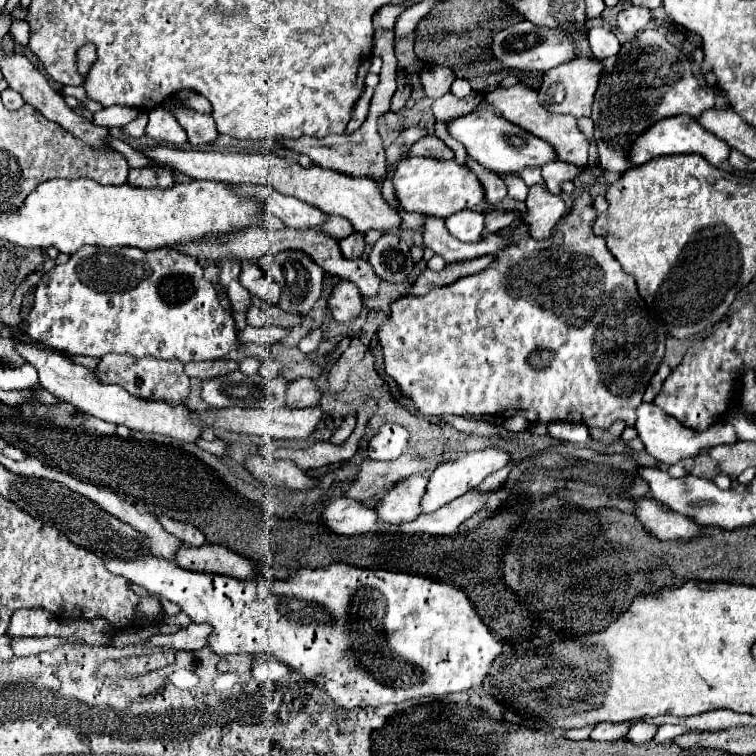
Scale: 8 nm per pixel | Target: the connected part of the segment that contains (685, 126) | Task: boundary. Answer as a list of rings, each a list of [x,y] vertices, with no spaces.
[[[673,116],[669,120],[657,122],[649,132],[643,132],[643,136],[637,138],[637,144],[633,144],[631,152],[631,164],[645,164],[651,158],[667,156],[667,154],[701,154],[709,164],[721,166],[729,158],[729,144],[721,138],[717,138],[713,132],[699,126],[697,118],[693,116]]]

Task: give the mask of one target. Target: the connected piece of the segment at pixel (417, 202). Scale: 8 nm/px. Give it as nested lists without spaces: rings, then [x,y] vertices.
[[[405,158],[393,176],[395,194],[407,212],[419,212],[425,216],[445,218],[453,212],[477,208],[485,200],[485,190],[477,174],[457,160],[437,160],[437,158]]]

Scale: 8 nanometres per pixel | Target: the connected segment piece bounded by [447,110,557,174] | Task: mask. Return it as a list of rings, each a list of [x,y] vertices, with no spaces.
[[[477,110],[471,112],[469,116],[451,120],[447,124],[447,130],[455,140],[459,140],[467,148],[467,154],[471,158],[475,158],[479,164],[487,166],[497,174],[511,174],[511,172],[517,174],[527,166],[541,168],[543,164],[557,160],[557,154],[549,142],[533,136],[531,132],[525,132],[521,126],[511,124],[509,120],[497,116],[491,110]]]

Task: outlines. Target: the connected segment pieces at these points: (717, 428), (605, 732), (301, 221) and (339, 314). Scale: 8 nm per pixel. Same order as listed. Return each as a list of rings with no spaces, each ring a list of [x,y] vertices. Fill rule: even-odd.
[[[641,404],[637,408],[637,422],[635,422],[635,430],[641,438],[641,442],[645,444],[645,450],[659,462],[665,462],[665,464],[677,464],[679,460],[685,460],[685,458],[693,458],[697,456],[703,448],[713,448],[717,444],[735,444],[739,442],[737,434],[735,434],[735,428],[727,422],[717,422],[717,424],[711,424],[705,432],[689,432],[687,428],[681,428],[681,424],[677,424],[677,420],[673,416],[669,416],[667,412],[661,412],[661,408],[657,408],[655,404]]]
[[[625,722],[625,724],[597,724],[591,732],[593,740],[623,740],[627,734],[629,726],[635,722]]]
[[[241,184],[241,186],[231,186],[231,188],[237,194],[255,196],[255,198],[267,202],[267,208],[271,210],[271,214],[281,218],[285,222],[285,226],[289,226],[289,228],[307,230],[307,228],[323,226],[327,222],[327,214],[323,214],[315,206],[311,206],[311,204],[307,204],[295,196],[279,194],[277,190],[273,190],[269,186],[257,186],[257,184],[245,184],[243,186]]]
[[[339,280],[327,298],[327,308],[337,322],[351,324],[363,308],[359,288],[349,280]]]

